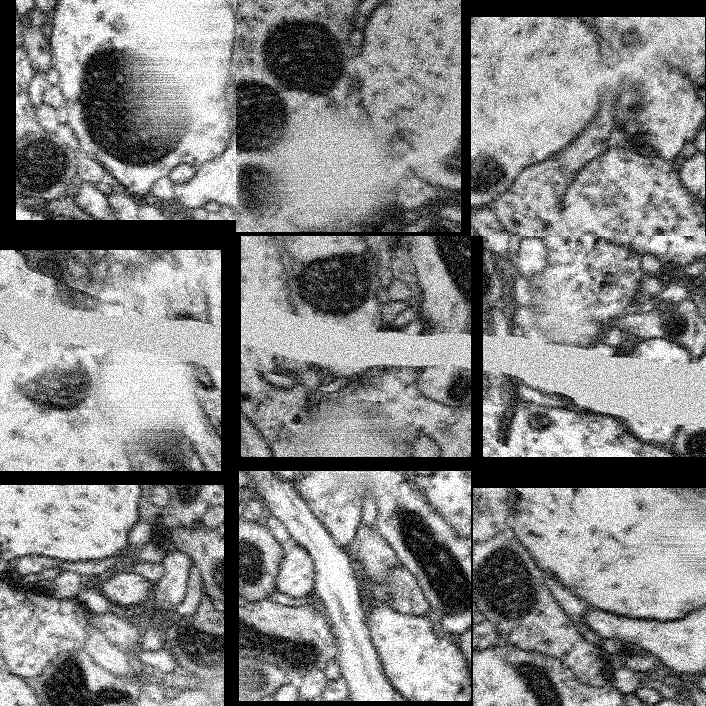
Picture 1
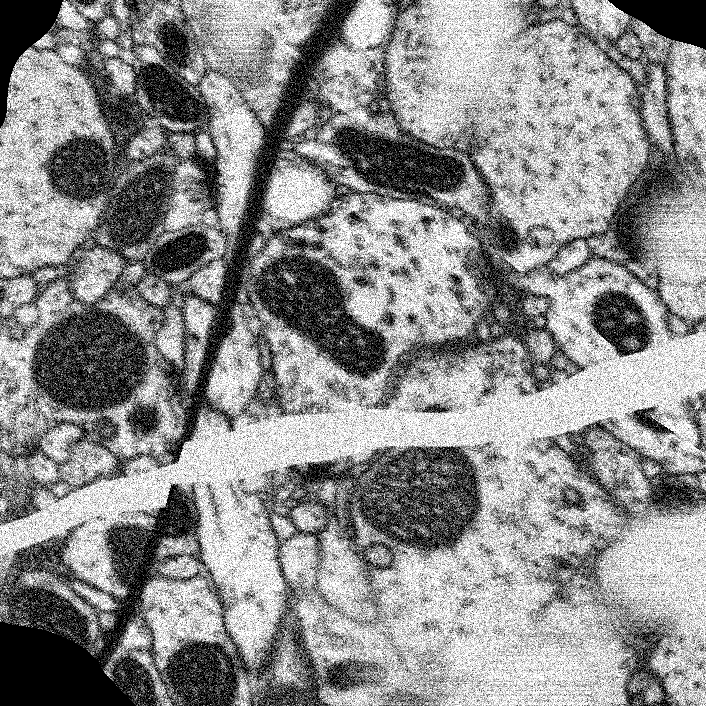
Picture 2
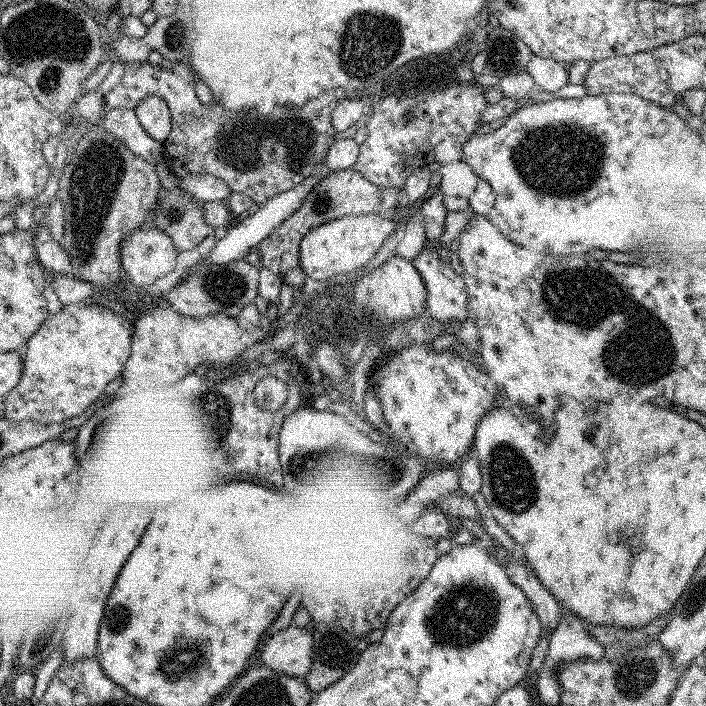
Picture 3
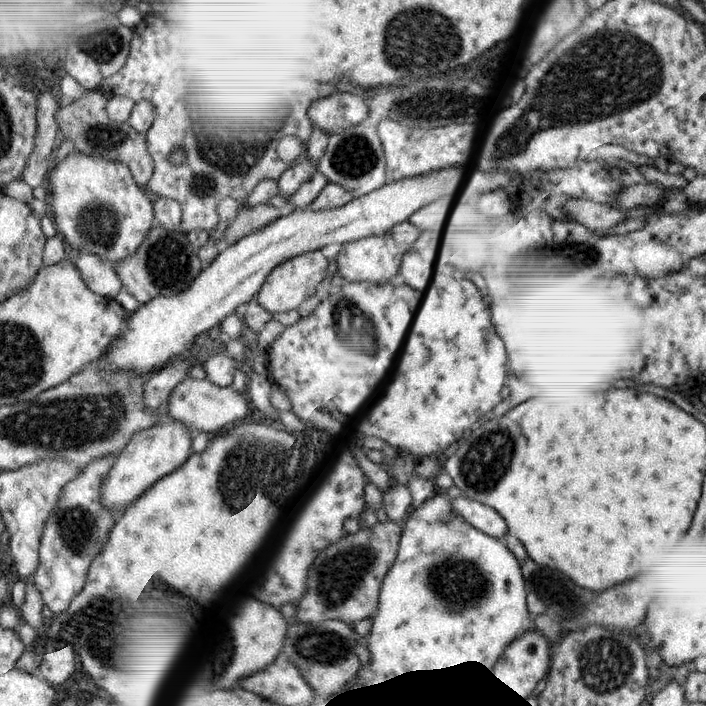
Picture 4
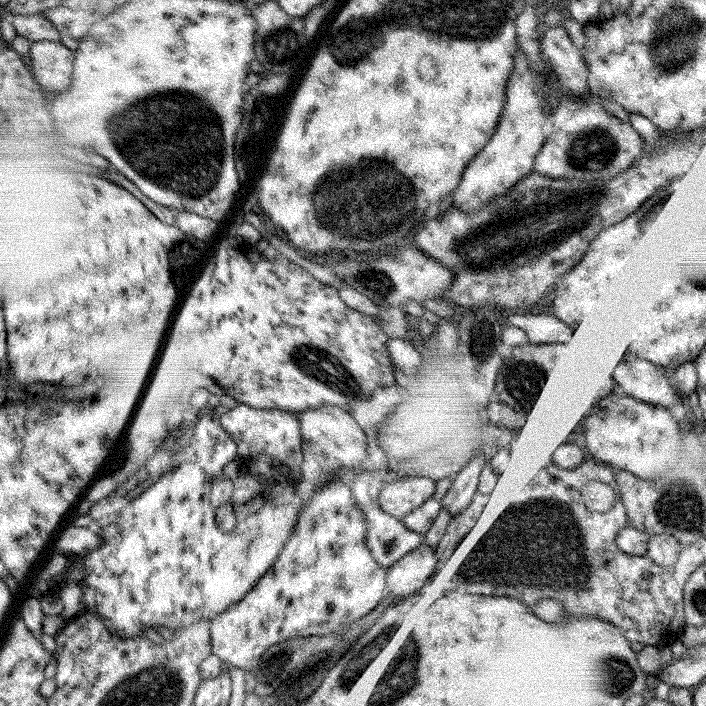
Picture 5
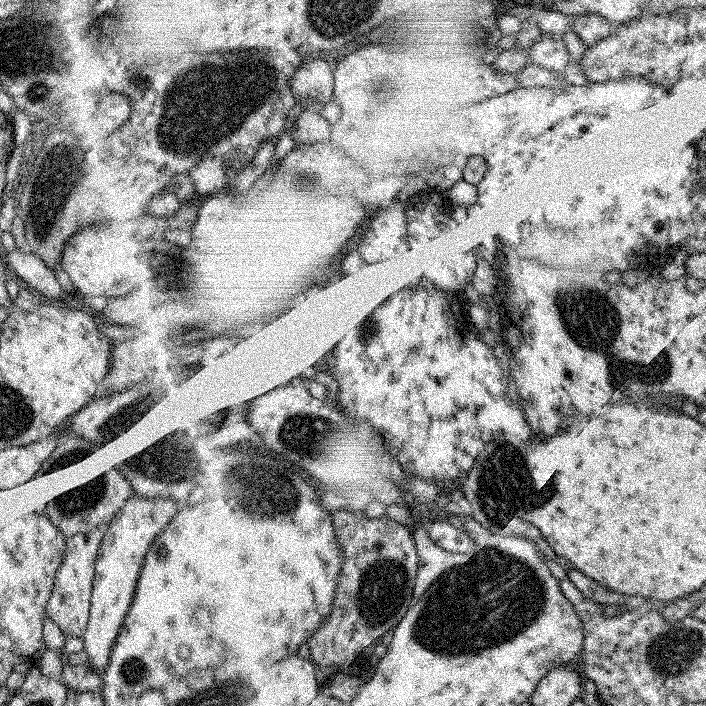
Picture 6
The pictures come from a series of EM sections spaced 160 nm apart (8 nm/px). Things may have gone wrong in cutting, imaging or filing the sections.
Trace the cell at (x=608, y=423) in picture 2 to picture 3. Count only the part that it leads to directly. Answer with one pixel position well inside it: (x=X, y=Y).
(x=466, y=632)

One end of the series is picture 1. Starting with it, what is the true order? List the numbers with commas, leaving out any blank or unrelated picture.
1, 3, 6, 5, 4, 2

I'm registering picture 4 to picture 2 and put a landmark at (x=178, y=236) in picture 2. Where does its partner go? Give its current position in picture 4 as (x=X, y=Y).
(x=371, y=148)

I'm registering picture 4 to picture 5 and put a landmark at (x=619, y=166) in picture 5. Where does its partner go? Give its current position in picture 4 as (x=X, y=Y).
(x=30, y=448)

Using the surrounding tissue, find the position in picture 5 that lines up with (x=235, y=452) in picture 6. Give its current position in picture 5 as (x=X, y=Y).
(x=390, y=222)

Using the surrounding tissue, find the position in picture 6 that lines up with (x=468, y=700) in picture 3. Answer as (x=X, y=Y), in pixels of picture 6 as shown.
(x=490, y=693)

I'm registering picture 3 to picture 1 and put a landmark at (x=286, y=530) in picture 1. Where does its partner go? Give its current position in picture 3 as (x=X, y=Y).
(x=202, y=253)

